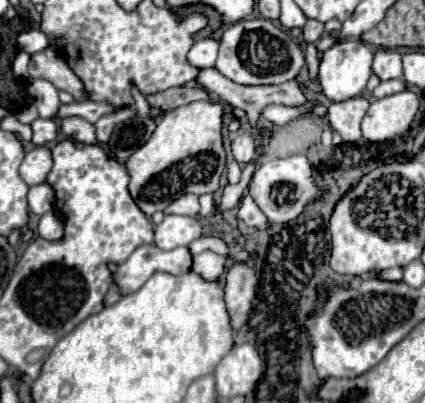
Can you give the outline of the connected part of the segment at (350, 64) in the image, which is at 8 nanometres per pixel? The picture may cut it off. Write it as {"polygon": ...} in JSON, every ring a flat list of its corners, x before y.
{"polygon":[[357,39,357,41,337,41,321,57,319,85,323,89,323,95,331,101,345,101,345,99,357,97,365,89,365,85,367,85,367,81,373,73,371,63,373,63,373,51,361,39]]}

